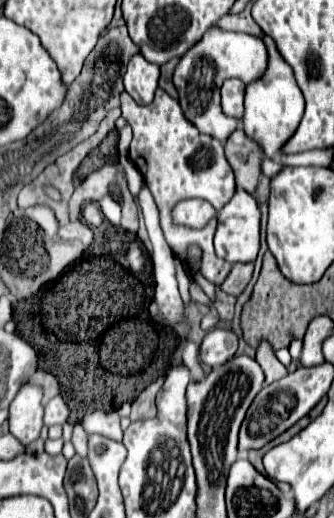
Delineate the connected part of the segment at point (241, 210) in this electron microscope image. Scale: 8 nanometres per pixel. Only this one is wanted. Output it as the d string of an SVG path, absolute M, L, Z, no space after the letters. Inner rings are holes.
M237 190L235 196L215 212L217 218L217 232L215 232L215 254L229 264L245 264L245 262L255 262L257 252L259 252L259 220L261 212L255 202L255 198L247 192Z

